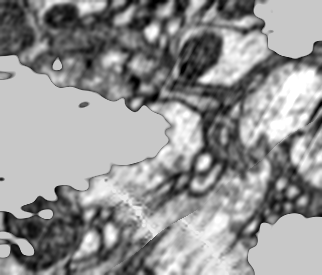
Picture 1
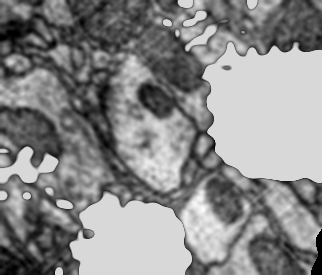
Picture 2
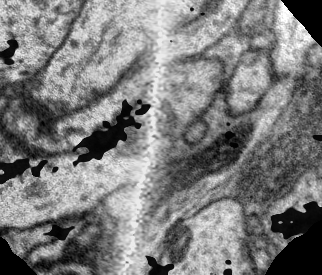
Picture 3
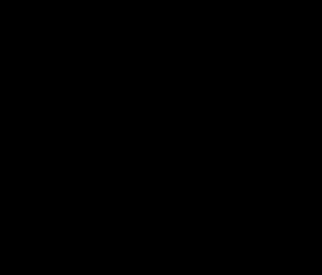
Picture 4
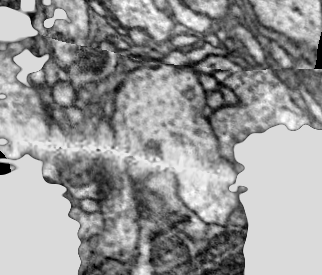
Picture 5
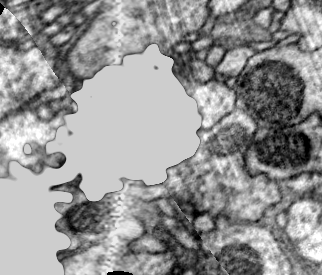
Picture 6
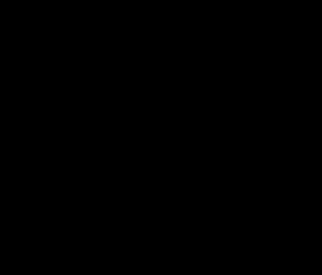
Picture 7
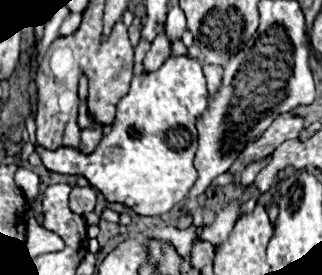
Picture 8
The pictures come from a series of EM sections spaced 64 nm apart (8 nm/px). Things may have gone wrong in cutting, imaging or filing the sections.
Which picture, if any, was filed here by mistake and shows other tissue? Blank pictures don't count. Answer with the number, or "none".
3

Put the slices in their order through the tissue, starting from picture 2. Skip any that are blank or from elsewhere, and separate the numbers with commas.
2, 1, 6, 5, 8

